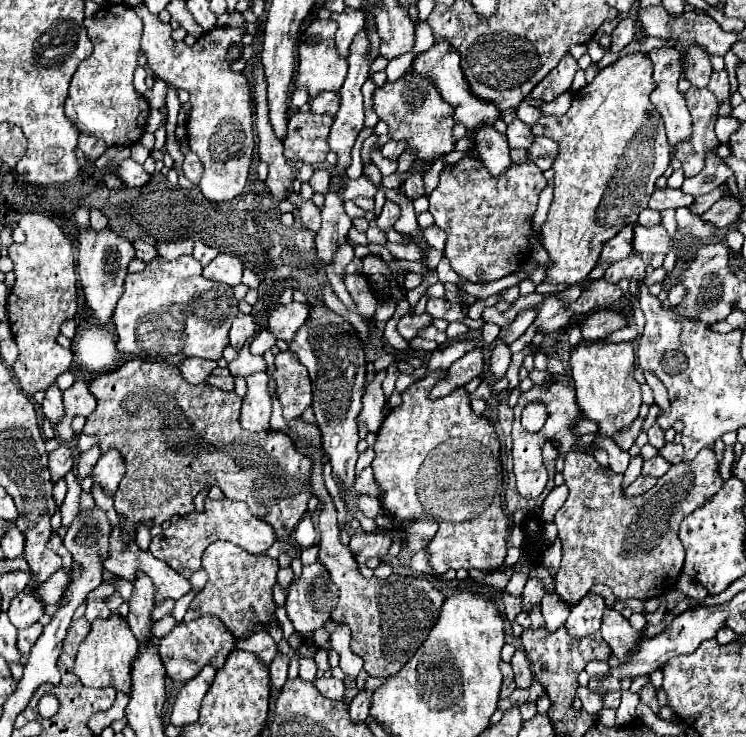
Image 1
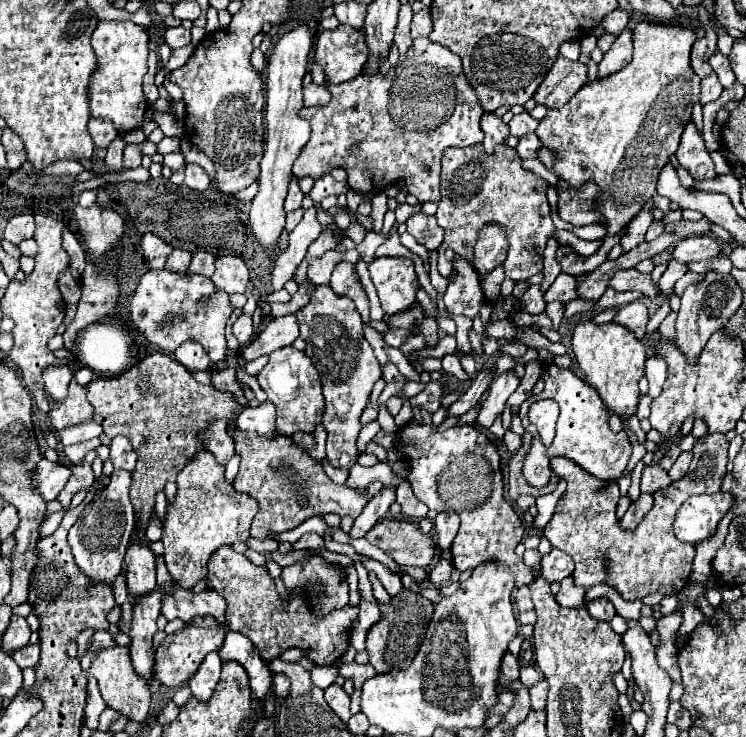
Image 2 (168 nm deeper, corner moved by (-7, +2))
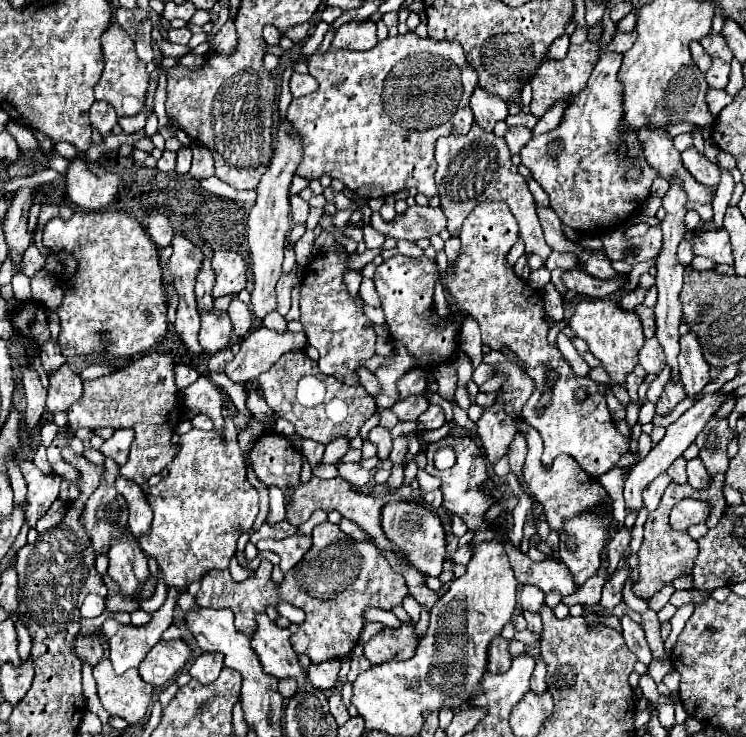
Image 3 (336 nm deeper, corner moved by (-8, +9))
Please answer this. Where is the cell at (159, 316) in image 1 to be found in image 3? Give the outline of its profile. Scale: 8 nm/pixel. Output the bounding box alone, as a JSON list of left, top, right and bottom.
[199,309,231,353]

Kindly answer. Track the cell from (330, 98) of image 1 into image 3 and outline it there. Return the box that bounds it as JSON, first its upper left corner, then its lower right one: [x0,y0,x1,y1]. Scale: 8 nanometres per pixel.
[289,73,317,97]

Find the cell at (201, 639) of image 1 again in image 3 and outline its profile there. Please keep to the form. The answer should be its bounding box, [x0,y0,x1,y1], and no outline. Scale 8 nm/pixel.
[139,639,191,687]

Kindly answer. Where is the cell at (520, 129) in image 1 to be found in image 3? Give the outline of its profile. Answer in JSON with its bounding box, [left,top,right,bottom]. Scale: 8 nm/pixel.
[505,113,537,129]

